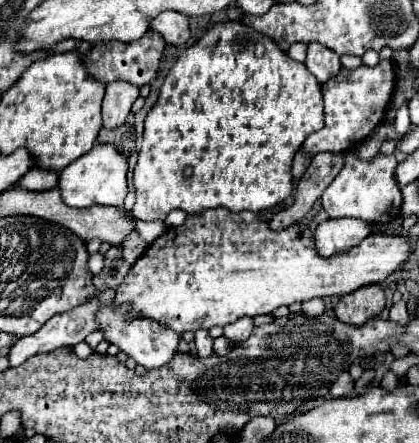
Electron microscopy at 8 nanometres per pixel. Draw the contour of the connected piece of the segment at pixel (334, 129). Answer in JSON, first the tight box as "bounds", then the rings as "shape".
{"bounds":[303,60,395,154],"shape":[[[381,60],[375,68],[359,66],[357,70],[345,70],[321,86],[323,102],[325,102],[325,126],[319,132],[313,132],[303,142],[303,150],[309,154],[319,152],[345,152],[367,140],[367,136],[377,128],[383,120],[387,104],[391,100],[391,92],[395,88],[395,66],[391,60]]]}

